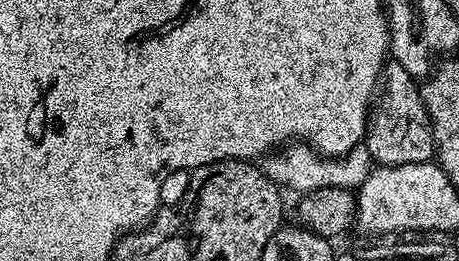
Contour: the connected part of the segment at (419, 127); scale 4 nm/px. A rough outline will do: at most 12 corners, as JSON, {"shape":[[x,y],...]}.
{"shape":[[386,62],[363,145],[374,164],[434,158],[418,80]]}

